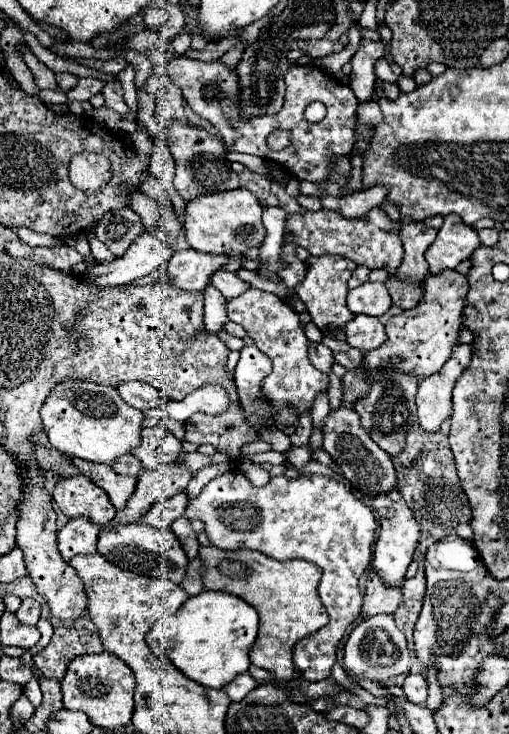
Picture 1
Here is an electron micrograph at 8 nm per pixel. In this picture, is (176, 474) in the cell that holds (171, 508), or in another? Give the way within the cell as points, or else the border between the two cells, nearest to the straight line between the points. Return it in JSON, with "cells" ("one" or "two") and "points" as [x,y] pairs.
{"cells":"two","points":[[142,522],[144,515],[156,503],[174,497],[175,494],[187,492]]}

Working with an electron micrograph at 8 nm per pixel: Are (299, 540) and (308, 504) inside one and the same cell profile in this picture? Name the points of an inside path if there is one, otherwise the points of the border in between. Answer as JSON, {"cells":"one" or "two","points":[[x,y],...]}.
{"cells":"one","points":[[297,534],[306,524]]}

